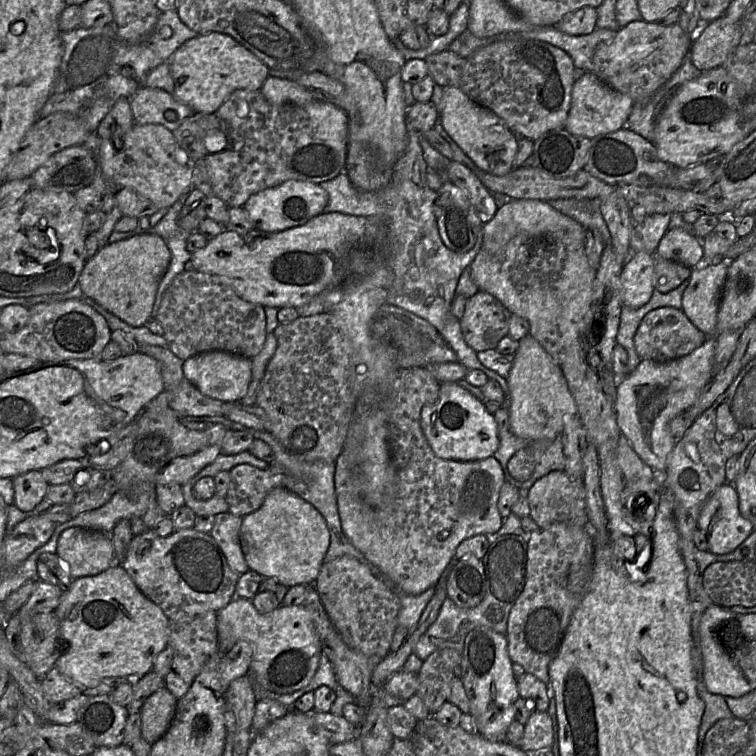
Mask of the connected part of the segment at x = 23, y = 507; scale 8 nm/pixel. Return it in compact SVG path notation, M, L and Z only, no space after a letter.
M32 470L12 479L14 505L23 512L31 512L45 499L49 484L41 471Z

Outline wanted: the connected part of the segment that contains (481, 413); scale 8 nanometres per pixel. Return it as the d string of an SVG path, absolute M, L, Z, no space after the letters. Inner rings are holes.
M456 382L440 383L440 394L434 404L421 409L421 427L435 455L442 459L474 461L491 457L500 445L498 426L493 415L485 408L484 402Z

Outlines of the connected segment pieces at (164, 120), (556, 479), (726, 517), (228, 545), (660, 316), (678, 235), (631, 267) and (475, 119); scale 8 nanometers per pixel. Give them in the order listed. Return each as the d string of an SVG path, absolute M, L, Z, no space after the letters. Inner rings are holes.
M142 85L131 98L134 121L138 125L162 125L174 132L194 111L172 94Z
M564 470L552 471L540 478L527 492L529 517L540 529L553 523L566 523L574 527L589 527L586 513L586 492L582 479L571 479Z
M730 483L718 487L701 508L698 528L706 535L709 552L723 555L734 551L755 530L752 523L745 519L739 511L739 497Z
M229 512L218 513L214 516L214 525L209 532L222 550L229 567L240 575L249 570L240 542L241 524L241 516Z
M660 307L647 313L634 336L634 346L641 360L670 361L686 356L700 347L708 336L699 330L682 309Z
M682 228L668 229L655 252L658 256L679 262L690 268L702 264L704 250L695 234Z
M631 252L620 275L623 305L639 308L650 300L654 290L654 262L654 253Z
M459 86L443 87L442 125L463 152L484 172L504 176L513 170L517 136L499 116L472 100Z

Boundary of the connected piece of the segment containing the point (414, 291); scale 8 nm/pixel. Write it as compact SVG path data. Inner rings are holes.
M409 130L407 148L393 167L392 181L381 190L359 191L345 172L320 183L329 195L323 212L385 220L386 255L394 275L394 283L389 289L386 304L402 307L429 321L454 350L458 362L468 370L481 370L488 378L497 381L506 398L510 394L506 379L479 361L475 350L464 340L459 319L451 312L451 303L456 295L460 275L470 266L481 249L480 234L475 245L464 253L455 252L443 243L437 225L437 191L429 188L426 182L427 164L420 144L420 134L418 131Z

